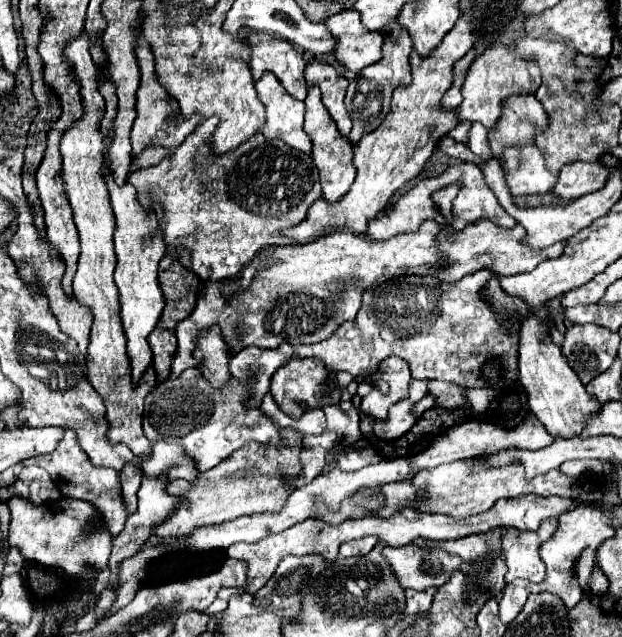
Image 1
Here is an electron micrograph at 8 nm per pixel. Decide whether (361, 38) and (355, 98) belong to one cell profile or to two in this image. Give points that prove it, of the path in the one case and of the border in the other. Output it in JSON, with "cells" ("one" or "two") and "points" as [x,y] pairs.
{"cells":"two","points":[[357,74],[362,69],[373,65],[382,58],[386,31]]}

